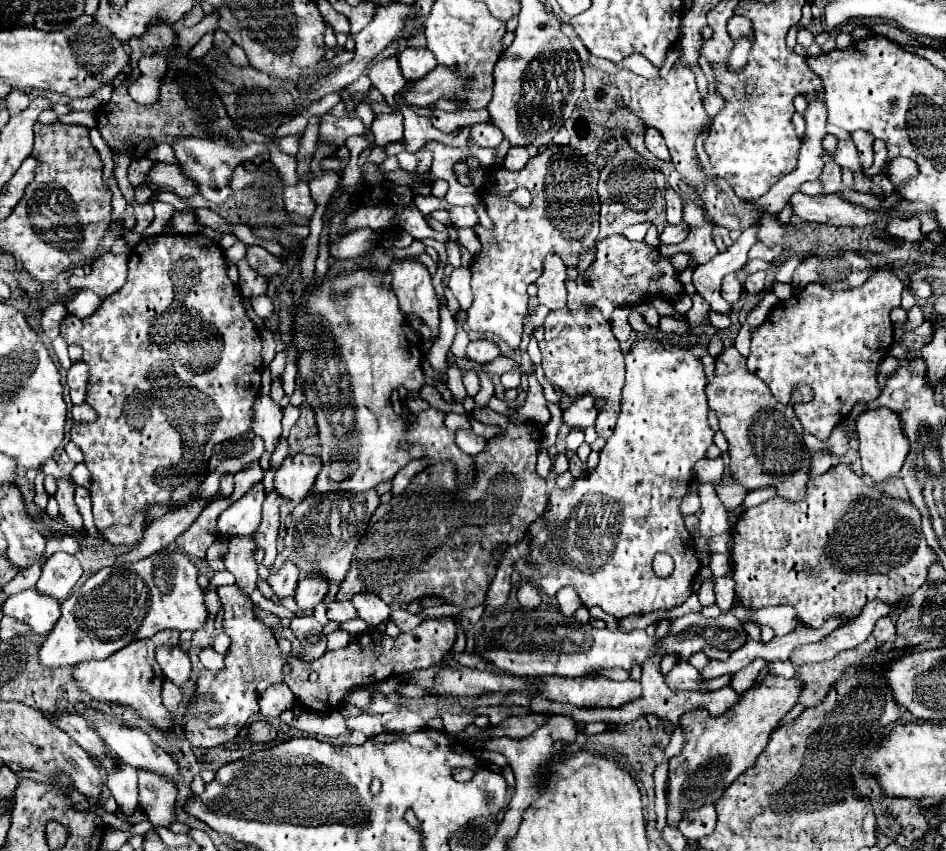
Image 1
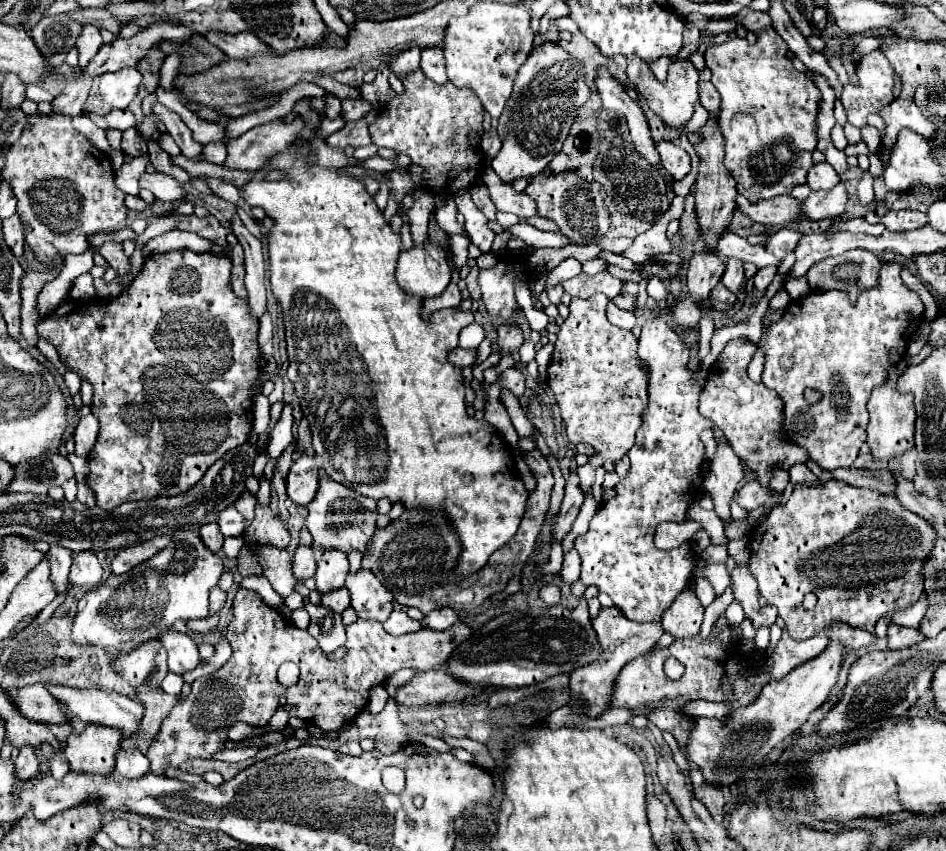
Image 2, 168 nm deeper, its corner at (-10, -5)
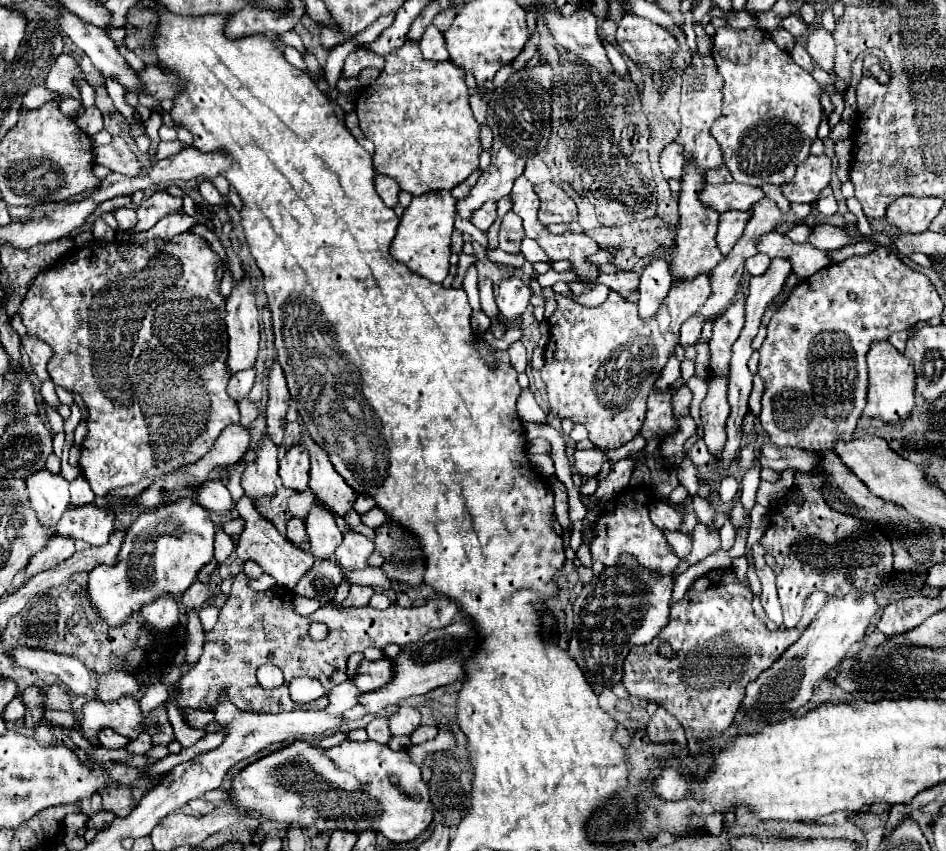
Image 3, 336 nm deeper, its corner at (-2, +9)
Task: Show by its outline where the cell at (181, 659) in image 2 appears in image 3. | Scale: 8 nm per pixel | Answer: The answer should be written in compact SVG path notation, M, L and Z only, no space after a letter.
M161 596L159 600L141 608L141 620L153 630L173 630L179 624L179 610L173 596Z

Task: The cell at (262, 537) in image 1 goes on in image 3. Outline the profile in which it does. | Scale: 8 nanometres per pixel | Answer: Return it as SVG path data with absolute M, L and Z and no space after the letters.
M273 364L273 370L269 374L269 404L267 404L267 426L265 426L265 436L277 446L281 448L283 442L283 432L285 432L285 414L287 414L287 406L289 406L289 390L285 384L285 374L279 368L279 364Z

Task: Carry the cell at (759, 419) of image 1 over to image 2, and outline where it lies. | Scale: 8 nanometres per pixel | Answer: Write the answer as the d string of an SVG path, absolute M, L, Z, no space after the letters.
M745 338L727 342L719 360L709 368L707 386L703 388L703 394L699 398L699 412L719 426L735 454L757 474L761 482L763 478L771 480L773 464L791 468L793 464L807 462L809 456L801 446L789 442L781 432L783 400L779 398L779 394L765 388L763 384L755 384L749 380L747 364L751 362L755 350L757 346Z

